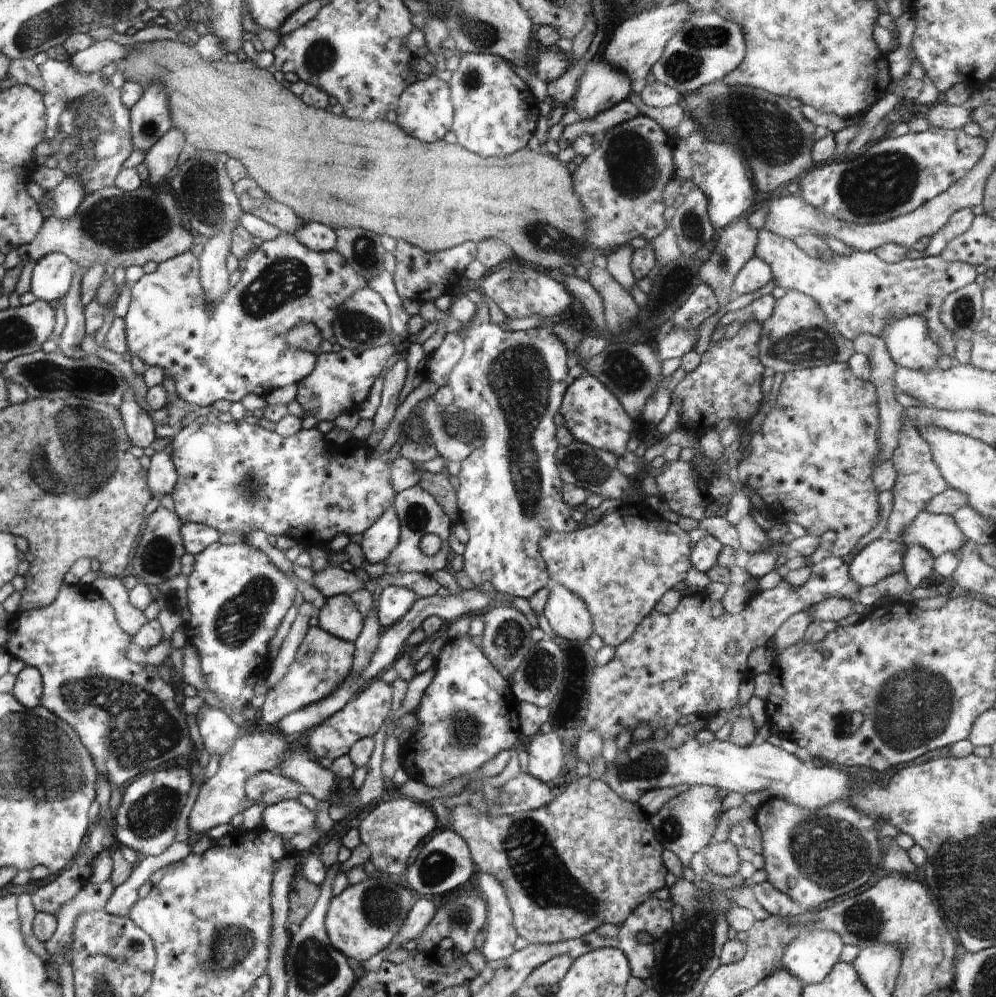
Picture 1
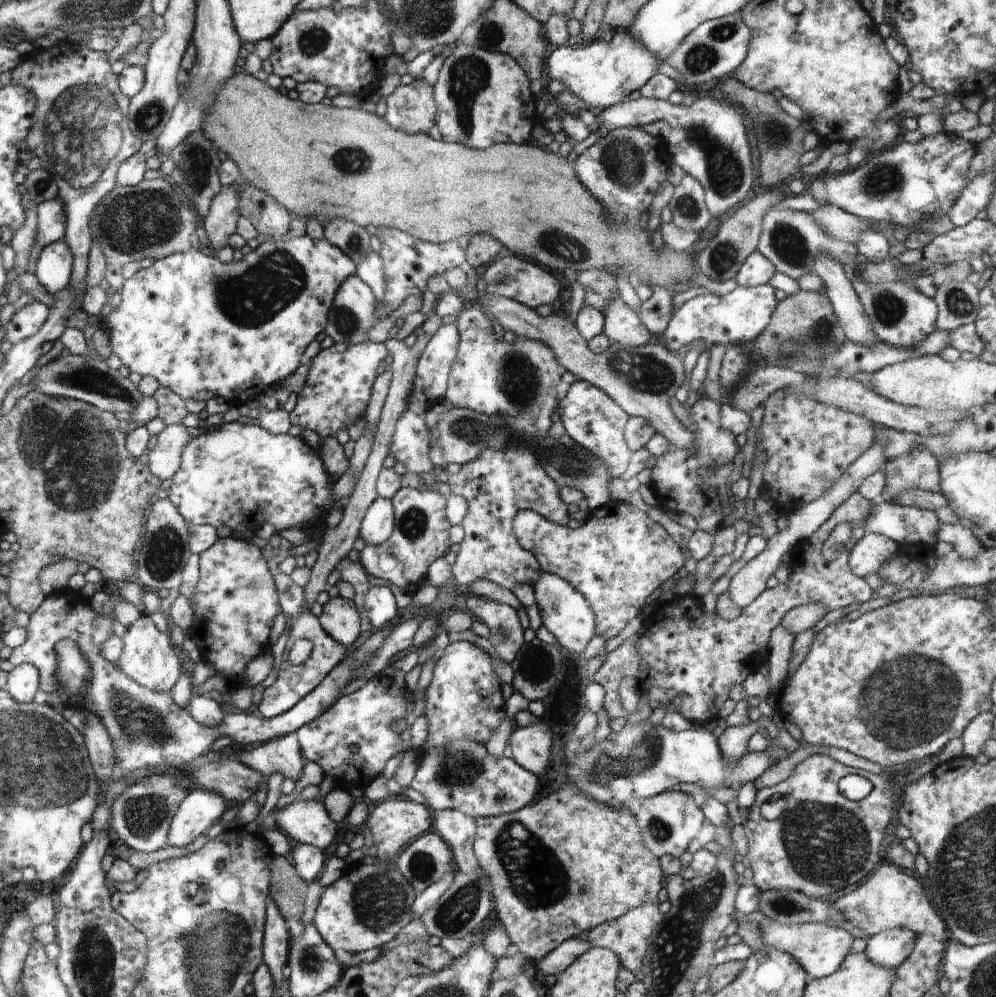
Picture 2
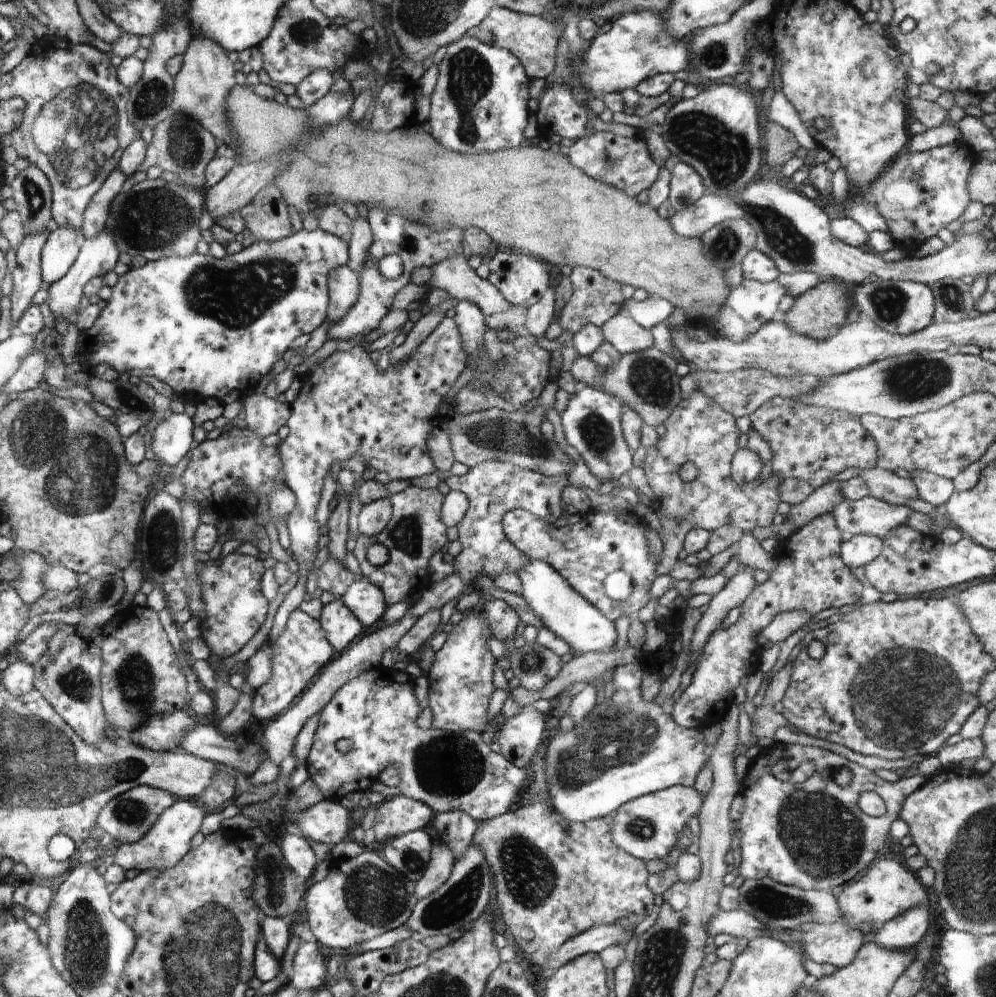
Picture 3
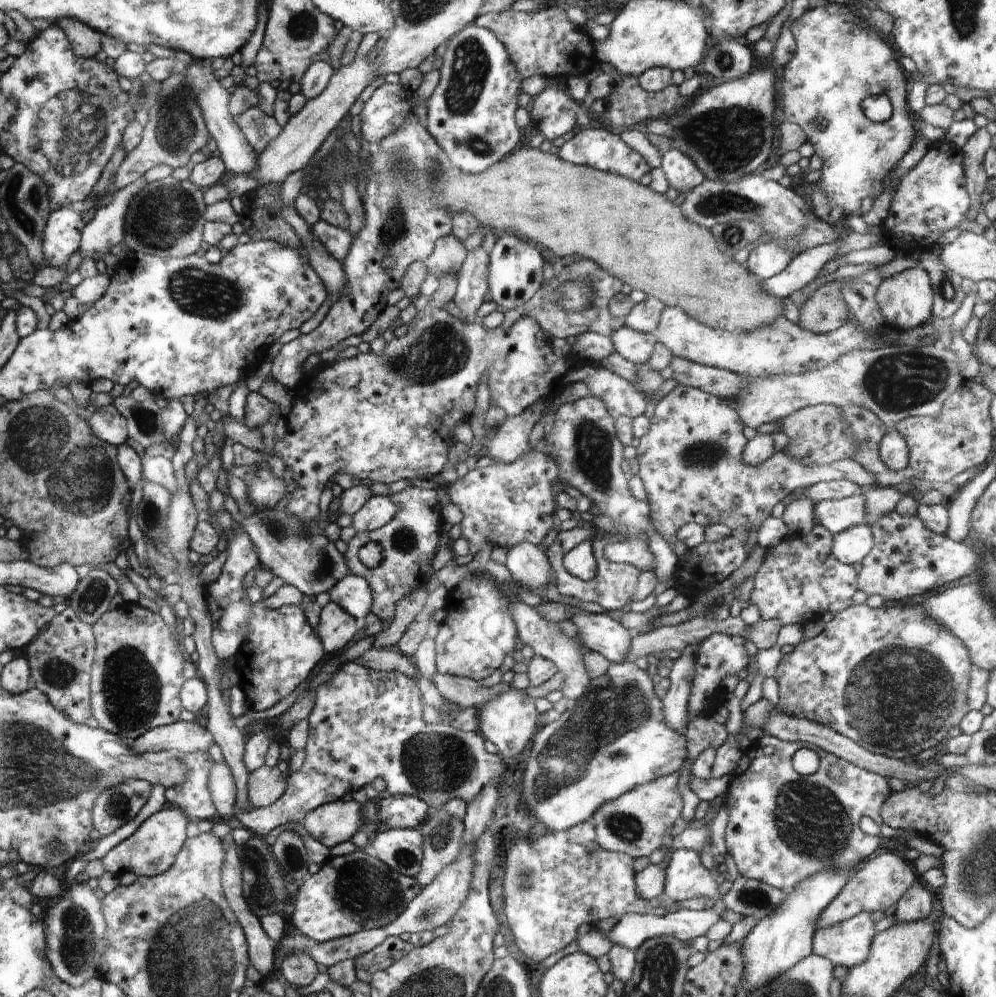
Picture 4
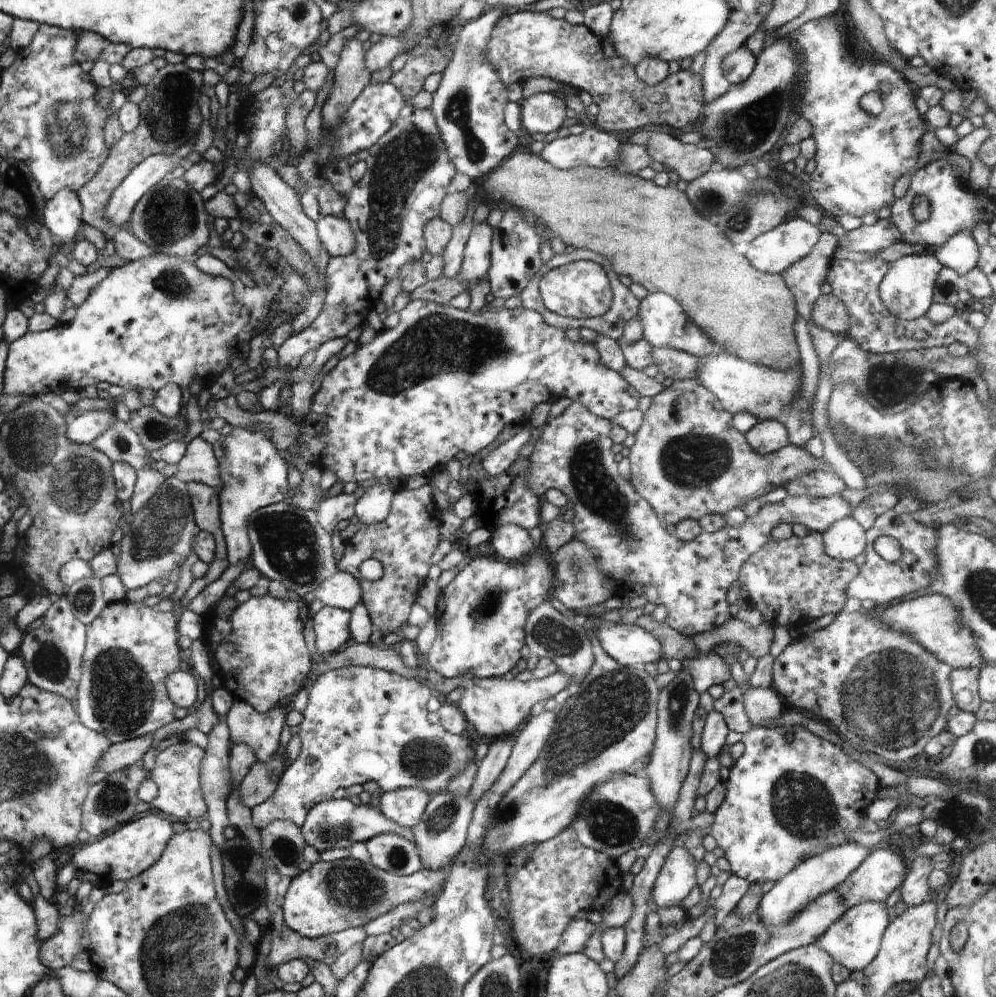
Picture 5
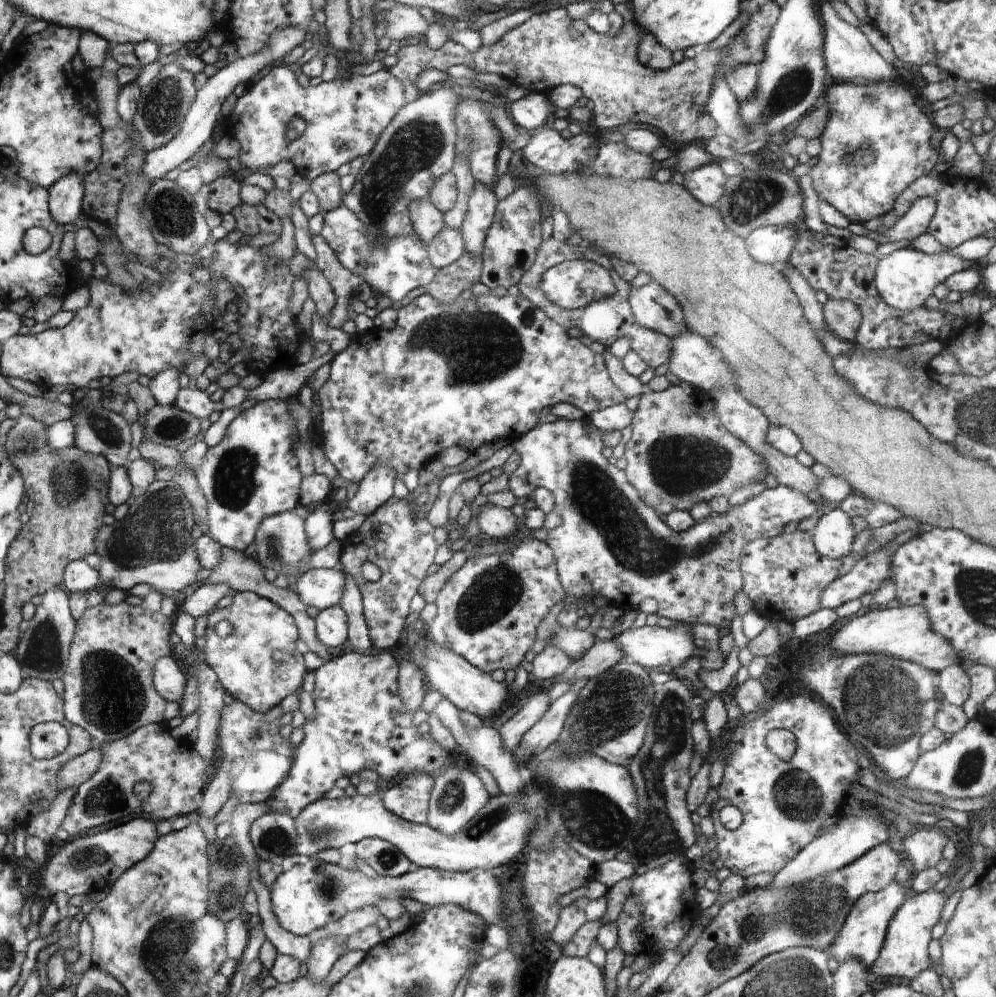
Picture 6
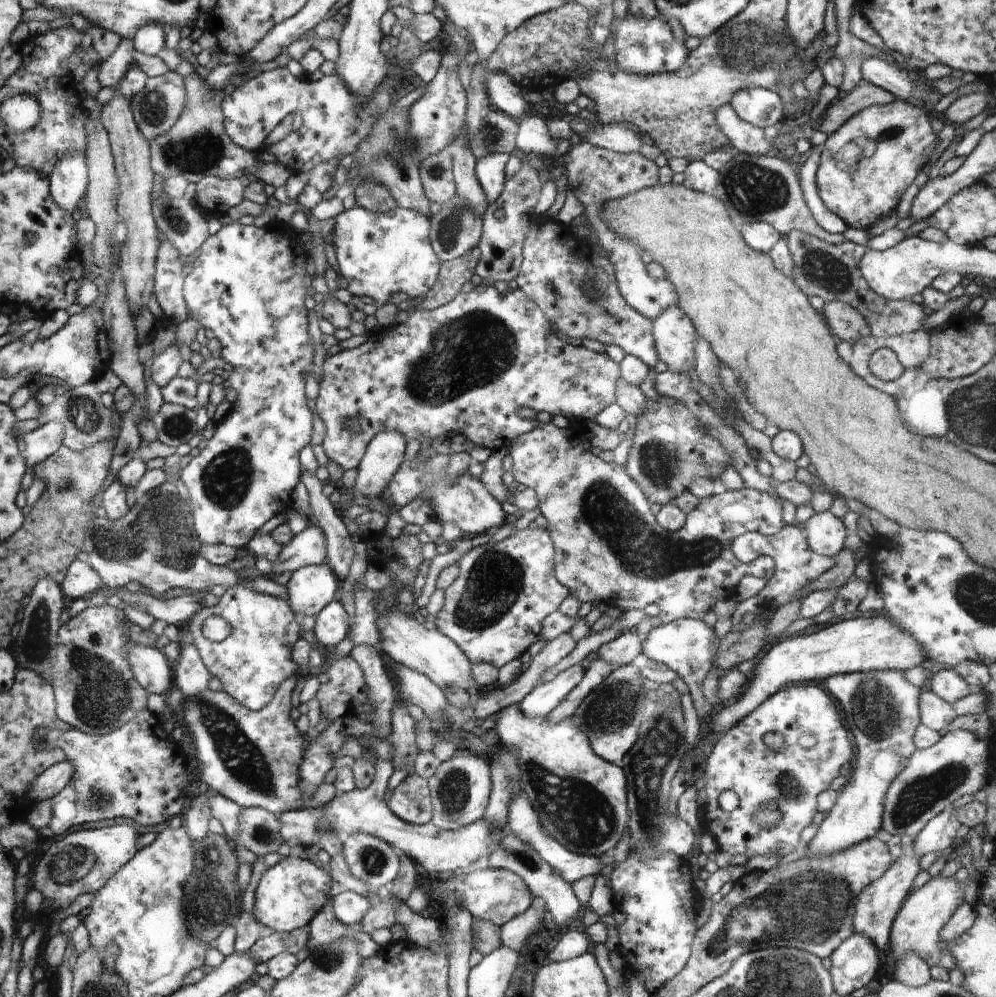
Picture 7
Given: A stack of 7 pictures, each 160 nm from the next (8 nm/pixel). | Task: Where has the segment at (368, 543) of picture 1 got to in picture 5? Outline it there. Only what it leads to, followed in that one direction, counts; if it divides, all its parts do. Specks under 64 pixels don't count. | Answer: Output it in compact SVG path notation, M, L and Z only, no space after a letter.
M382 484L361 490L354 505L359 524L381 523L389 515L393 494L394 488Z

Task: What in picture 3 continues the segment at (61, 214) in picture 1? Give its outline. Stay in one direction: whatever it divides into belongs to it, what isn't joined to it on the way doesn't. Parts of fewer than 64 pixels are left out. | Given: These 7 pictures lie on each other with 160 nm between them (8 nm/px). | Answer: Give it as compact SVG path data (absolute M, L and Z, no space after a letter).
M52 227L41 231L30 231L24 237L15 254L17 266L10 272L13 278L11 300L11 319L14 321L14 332L22 313L32 303L34 294L38 292L41 279L41 252L44 243L48 240Z

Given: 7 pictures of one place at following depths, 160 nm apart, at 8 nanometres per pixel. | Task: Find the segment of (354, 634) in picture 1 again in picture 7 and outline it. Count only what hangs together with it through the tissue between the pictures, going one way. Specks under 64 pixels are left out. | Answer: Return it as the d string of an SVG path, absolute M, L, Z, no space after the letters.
M332 601L315 616L312 631L317 638L318 646L325 651L326 648L334 649L346 638L350 625L350 616L340 601Z

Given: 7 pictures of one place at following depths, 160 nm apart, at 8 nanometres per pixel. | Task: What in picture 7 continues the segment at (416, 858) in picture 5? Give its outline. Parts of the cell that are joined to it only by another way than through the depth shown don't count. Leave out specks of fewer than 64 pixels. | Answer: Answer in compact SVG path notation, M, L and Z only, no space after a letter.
M366 833L344 838L343 855L351 875L370 886L370 896L382 885L391 883L400 870L397 851L386 841Z

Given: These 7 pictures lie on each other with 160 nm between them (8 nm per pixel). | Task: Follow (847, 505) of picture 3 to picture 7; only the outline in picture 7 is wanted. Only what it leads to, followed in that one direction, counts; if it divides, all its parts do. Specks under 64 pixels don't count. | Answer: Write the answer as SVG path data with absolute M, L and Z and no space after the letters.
M571 416L568 418L569 425L566 428L559 428L555 426L552 421L548 423L542 423L537 418L532 430L521 434L514 442L511 443L509 448L509 455L512 456L513 468L512 473L516 482L520 482L522 486L526 488L534 489L537 492L539 498L540 512L546 517L548 526L544 529L550 535L555 550L555 575L556 578L568 589L569 596L573 596L578 602L594 602L608 603L613 607L618 607L621 611L639 610L644 611L644 608L650 603L656 603L660 607L659 616L662 619L662 625L677 621L680 619L691 618L696 620L703 620L703 616L707 611L712 610L712 607L718 600L730 599L734 592L737 592L740 579L744 578L747 574L758 576L758 578L764 578L768 580L772 578L775 573L775 564L769 559L759 559L752 563L741 563L732 552L732 541L741 534L748 531L756 531L761 535L770 536L780 532L785 522L782 520L782 502L778 495L762 492L759 490L749 489L745 487L737 491L724 491L720 494L715 494L713 497L705 499L699 499L699 503L694 510L691 510L685 518L684 526L674 533L670 533L669 530L662 529L657 524L652 510L649 509L650 500L642 492L642 489L627 475L624 465L617 463L607 463L600 459L598 455L594 455L590 451L592 444L587 432L587 422L585 419L579 416Z

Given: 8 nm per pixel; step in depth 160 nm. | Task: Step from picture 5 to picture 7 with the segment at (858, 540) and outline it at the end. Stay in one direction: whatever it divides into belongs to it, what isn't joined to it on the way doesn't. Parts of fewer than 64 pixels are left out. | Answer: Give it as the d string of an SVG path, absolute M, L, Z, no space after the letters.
M830 511L815 513L805 522L805 537L810 548L821 555L835 557L845 548L845 526Z

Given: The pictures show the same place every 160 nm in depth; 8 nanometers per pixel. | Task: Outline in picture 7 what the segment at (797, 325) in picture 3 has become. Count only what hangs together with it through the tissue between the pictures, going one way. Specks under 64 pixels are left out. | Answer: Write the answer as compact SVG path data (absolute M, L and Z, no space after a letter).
M840 300L825 303L822 315L838 341L860 341L871 334L866 319Z

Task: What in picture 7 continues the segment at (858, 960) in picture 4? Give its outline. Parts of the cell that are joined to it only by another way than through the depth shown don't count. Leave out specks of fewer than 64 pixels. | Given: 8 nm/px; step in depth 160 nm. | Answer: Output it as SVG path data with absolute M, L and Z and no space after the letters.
M915 853L913 856L902 854L878 880L865 886L856 899L853 929L856 933L869 938L876 948L880 948L880 950L888 944L890 931L897 912L900 910L904 899L913 890L912 882L920 872L919 860Z

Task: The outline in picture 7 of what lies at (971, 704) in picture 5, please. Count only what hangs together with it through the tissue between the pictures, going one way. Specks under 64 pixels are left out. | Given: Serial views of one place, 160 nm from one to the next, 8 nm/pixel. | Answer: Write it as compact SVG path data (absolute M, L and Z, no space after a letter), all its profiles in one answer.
M948 666L936 672L929 683L929 690L951 705L973 691L953 667Z

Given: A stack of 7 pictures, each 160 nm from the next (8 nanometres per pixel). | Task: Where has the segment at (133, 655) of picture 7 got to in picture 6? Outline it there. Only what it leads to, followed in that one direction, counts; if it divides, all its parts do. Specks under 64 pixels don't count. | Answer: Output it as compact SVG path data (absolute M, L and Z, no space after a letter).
M170 657L159 658L159 661L155 662L154 678L156 690L161 696L167 698L168 702L181 702L186 688L186 678L174 660L170 660Z

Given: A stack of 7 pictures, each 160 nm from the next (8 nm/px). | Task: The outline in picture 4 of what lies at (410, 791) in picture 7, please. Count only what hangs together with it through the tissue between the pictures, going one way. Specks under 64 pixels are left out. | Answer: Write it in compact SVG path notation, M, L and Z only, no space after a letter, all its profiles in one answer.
M384 794L380 802L380 822L392 829L416 829L430 811L422 800L410 795Z

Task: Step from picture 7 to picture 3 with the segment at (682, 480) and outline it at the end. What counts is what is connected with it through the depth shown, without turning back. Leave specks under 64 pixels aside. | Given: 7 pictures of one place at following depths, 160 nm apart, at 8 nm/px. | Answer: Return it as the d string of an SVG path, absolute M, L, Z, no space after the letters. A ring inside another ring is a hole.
M702 392L682 397L664 425L664 438L659 437L646 449L642 465L648 484L656 496L657 516L663 526L658 533L663 542L658 574L669 574L674 568L685 536L693 528L700 527L710 533L719 526L730 525L750 532L756 526L770 526L780 502L778 485L785 480L773 472L770 482L762 482L757 478L756 481L736 484L731 477L730 462L739 449L741 432L735 418ZM685 462L692 462L698 470L696 479L689 483L682 481L678 475ZM874 466L871 469L864 469L858 477L867 482L870 496L891 505L907 506L909 500L919 497L914 481L902 478L894 471Z

